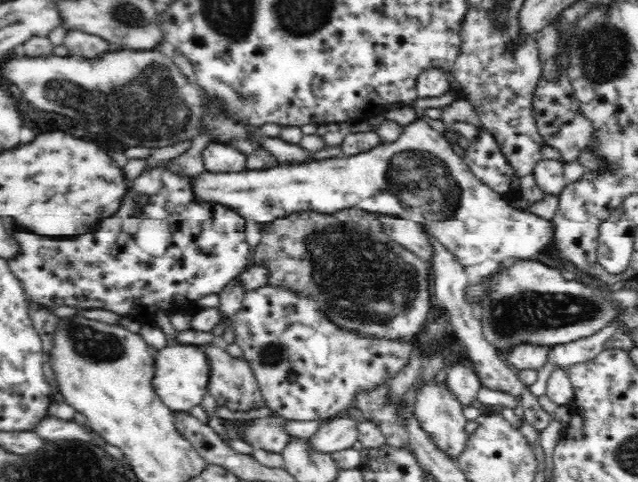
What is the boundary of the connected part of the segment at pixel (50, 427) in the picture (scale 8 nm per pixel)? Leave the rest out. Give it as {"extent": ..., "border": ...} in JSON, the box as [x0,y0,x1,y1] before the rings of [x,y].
{"extent":[34,417,93,442],"border":[[[45,417],[34,426],[34,431],[47,441],[76,440],[93,442],[91,428],[79,426],[75,420],[61,420],[56,417]]]}

